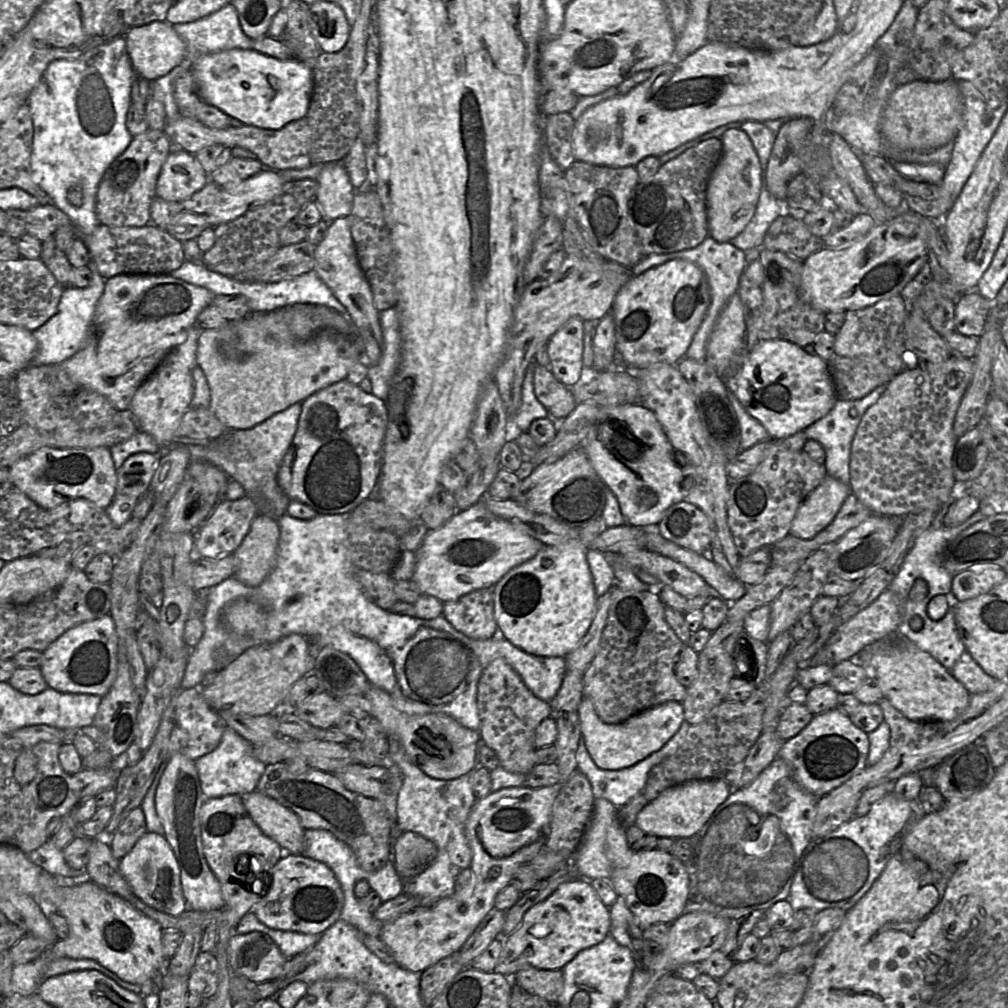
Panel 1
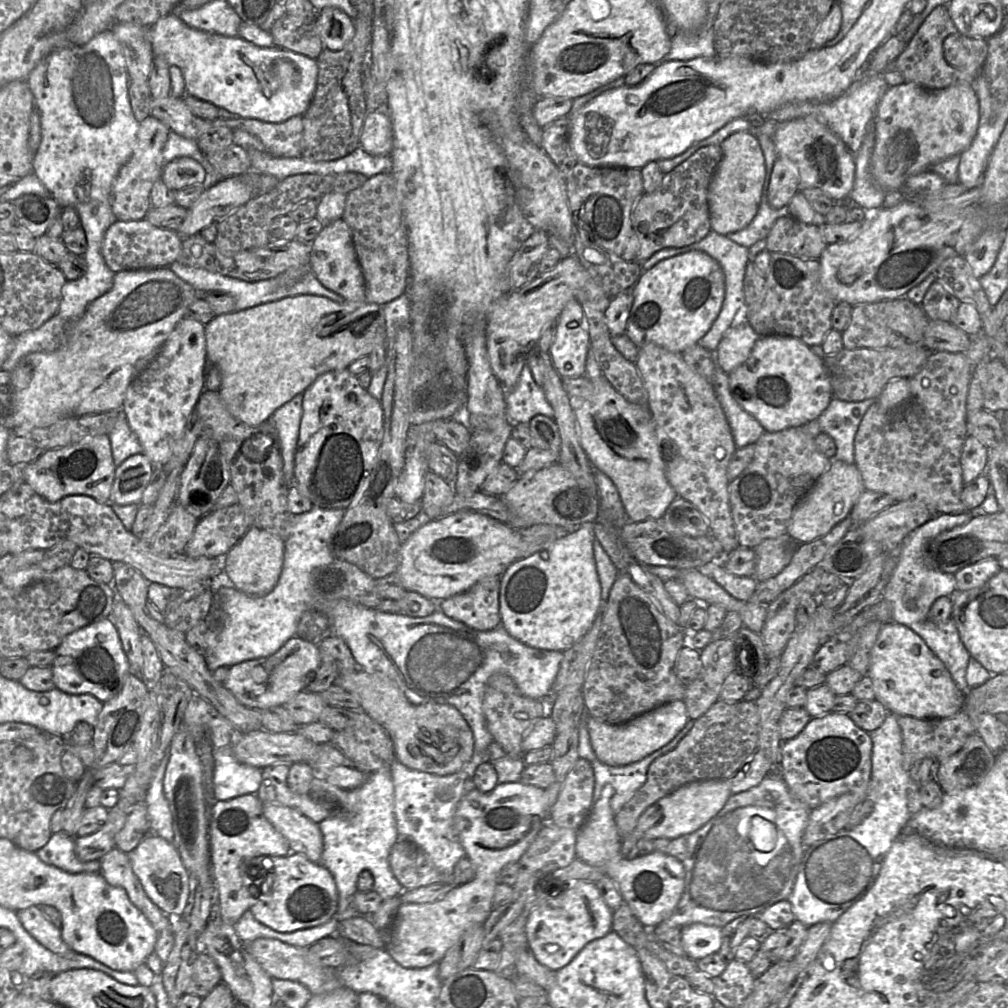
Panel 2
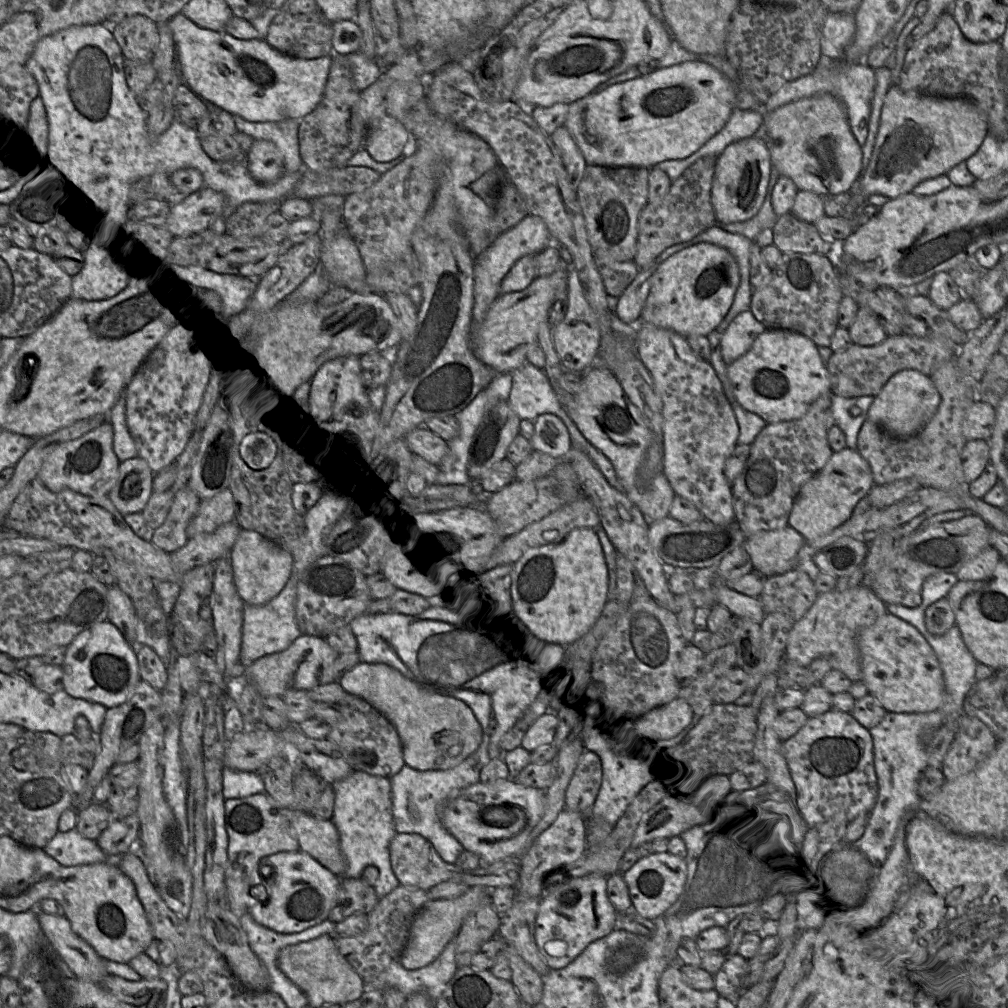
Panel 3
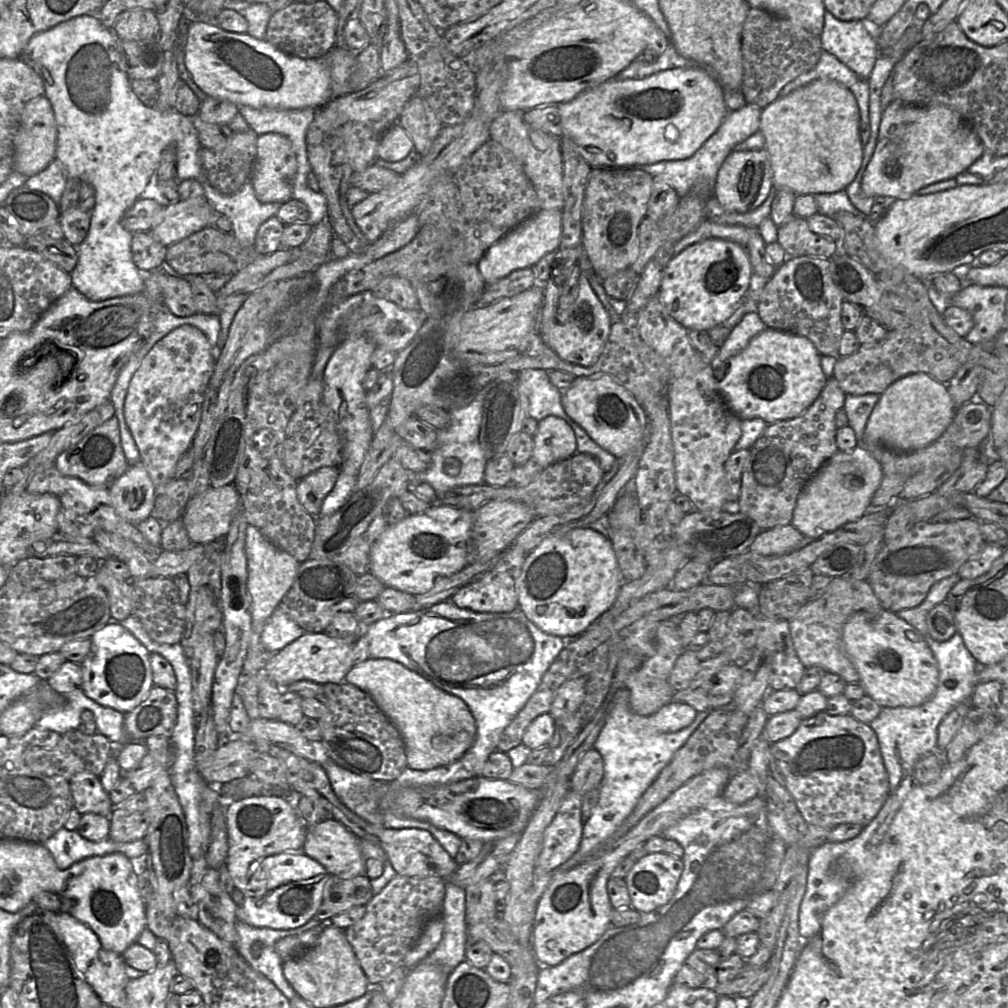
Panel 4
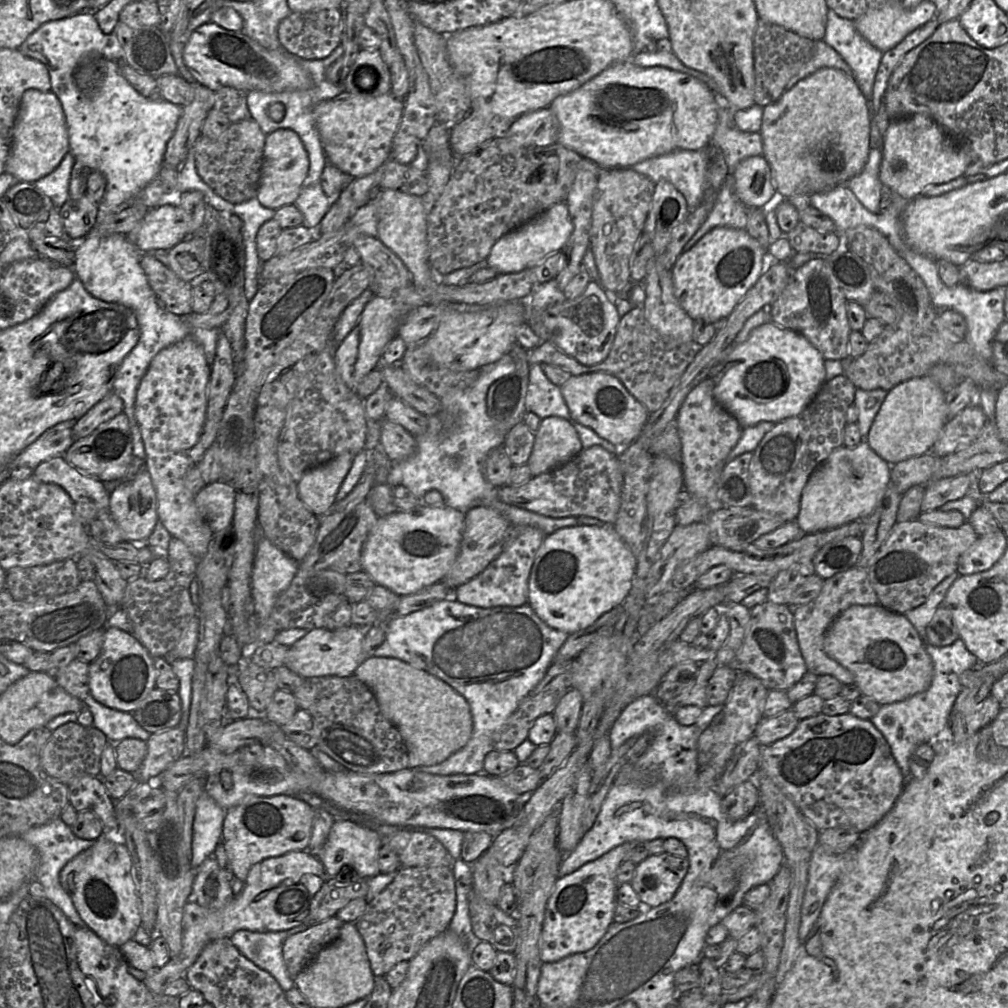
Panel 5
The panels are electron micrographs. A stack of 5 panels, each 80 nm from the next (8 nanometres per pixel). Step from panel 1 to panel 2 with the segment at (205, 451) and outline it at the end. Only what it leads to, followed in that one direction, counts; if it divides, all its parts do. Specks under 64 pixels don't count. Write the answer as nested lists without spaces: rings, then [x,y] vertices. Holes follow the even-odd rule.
[[[303,393],[296,395],[275,411],[269,419],[278,433],[283,473],[288,485],[294,485],[294,456],[303,414],[303,398]]]

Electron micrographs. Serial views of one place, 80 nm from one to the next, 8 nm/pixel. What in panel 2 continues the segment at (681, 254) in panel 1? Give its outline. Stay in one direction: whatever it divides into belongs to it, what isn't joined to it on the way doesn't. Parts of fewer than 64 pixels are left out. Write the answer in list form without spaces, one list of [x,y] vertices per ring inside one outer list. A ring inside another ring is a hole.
[[[711,230],[703,239],[696,243],[680,248],[666,248],[656,252],[649,259],[640,263],[640,266],[642,271],[645,272],[650,270],[652,267],[663,260],[693,250],[702,251],[714,258],[721,266],[725,276],[725,297],[722,308],[719,312],[719,315],[713,322],[711,328],[698,341],[699,345],[712,352],[713,350],[717,349],[723,336],[731,327],[736,314],[740,312],[741,309],[742,311],[744,311],[744,309],[746,308],[744,294],[744,277],[746,274],[747,264],[750,262],[750,253],[748,248],[733,242],[728,236],[718,234],[717,232]]]

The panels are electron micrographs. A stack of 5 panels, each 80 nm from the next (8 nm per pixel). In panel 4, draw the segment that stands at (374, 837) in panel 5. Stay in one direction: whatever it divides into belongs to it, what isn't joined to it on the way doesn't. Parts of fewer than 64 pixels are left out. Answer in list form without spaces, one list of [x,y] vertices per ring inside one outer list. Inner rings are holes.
[[[330,818],[307,828],[302,851],[320,863],[330,875],[337,878],[354,878],[364,876],[366,871],[366,861],[361,854],[360,840],[362,839],[359,839],[344,824]]]

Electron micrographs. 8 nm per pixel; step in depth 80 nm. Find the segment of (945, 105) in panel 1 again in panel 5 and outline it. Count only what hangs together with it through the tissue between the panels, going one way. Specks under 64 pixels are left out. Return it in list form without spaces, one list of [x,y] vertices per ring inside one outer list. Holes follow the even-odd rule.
[[[924,114],[892,120],[883,135],[879,179],[884,188],[911,200],[929,186],[963,176],[974,162],[968,150],[950,139],[934,120]]]

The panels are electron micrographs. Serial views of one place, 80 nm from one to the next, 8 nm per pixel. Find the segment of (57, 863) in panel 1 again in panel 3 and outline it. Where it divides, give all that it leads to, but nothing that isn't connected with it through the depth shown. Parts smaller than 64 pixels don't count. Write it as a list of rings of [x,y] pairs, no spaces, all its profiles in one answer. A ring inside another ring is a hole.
[[[75,829],[58,831],[43,850],[65,867],[102,862],[118,866],[122,857],[122,855],[107,856],[96,840],[83,837]]]

